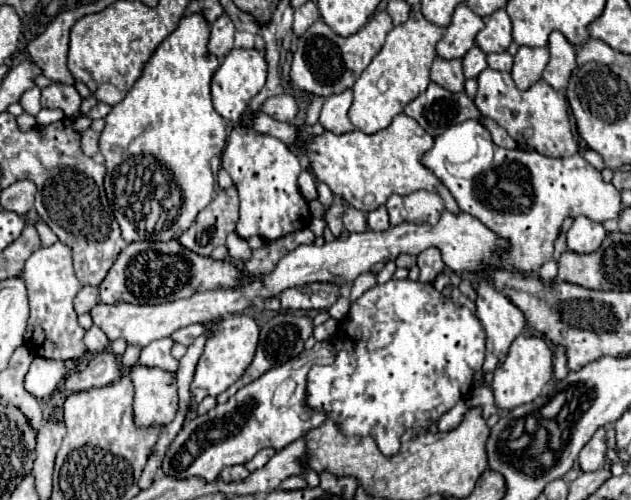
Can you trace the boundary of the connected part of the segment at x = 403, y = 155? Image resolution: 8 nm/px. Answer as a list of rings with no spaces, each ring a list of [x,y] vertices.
[[[399,114],[393,118],[389,128],[377,134],[363,134],[361,130],[353,130],[337,136],[331,132],[323,132],[321,136],[305,144],[301,152],[309,158],[315,178],[325,182],[337,198],[349,200],[349,204],[353,204],[361,212],[371,212],[383,206],[391,194],[407,196],[417,190],[429,190],[441,194],[441,198],[445,200],[445,208],[457,214],[459,206],[451,192],[421,162],[423,154],[433,148],[433,142],[435,138],[427,134],[413,118],[409,118],[407,114]]]

